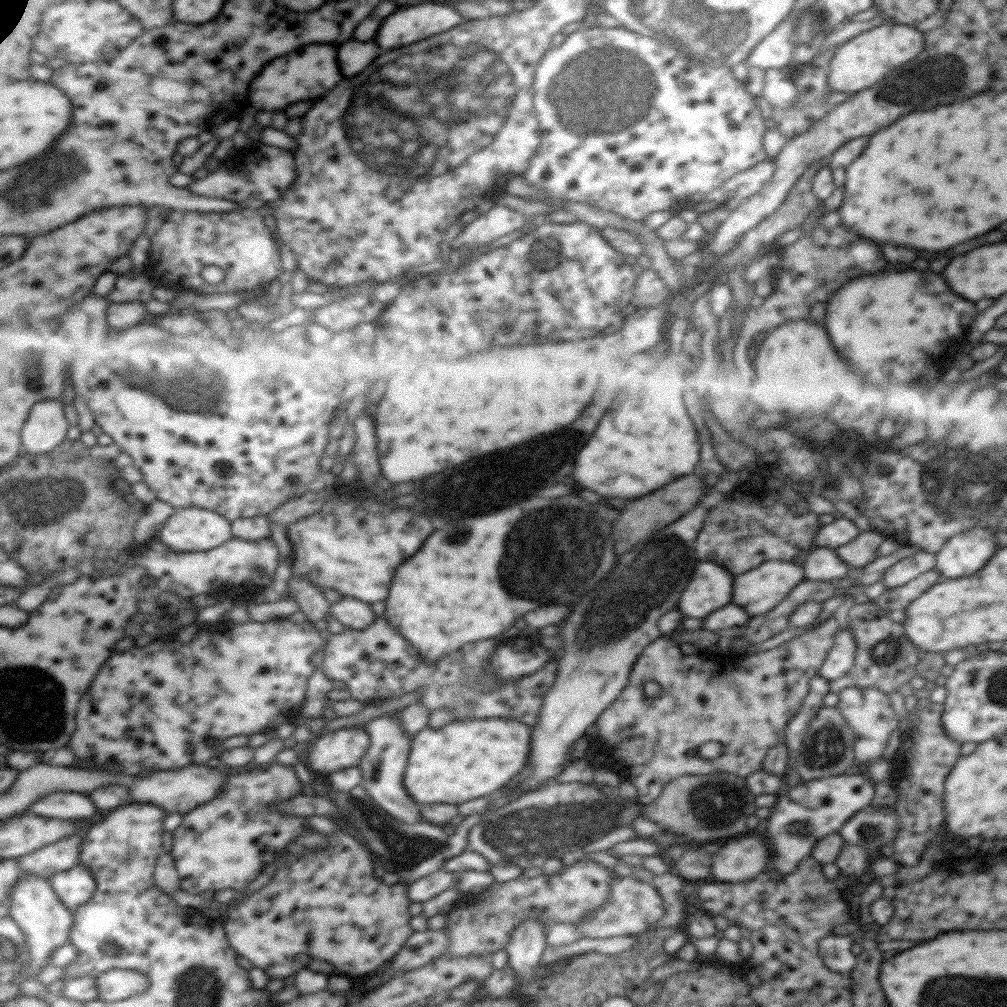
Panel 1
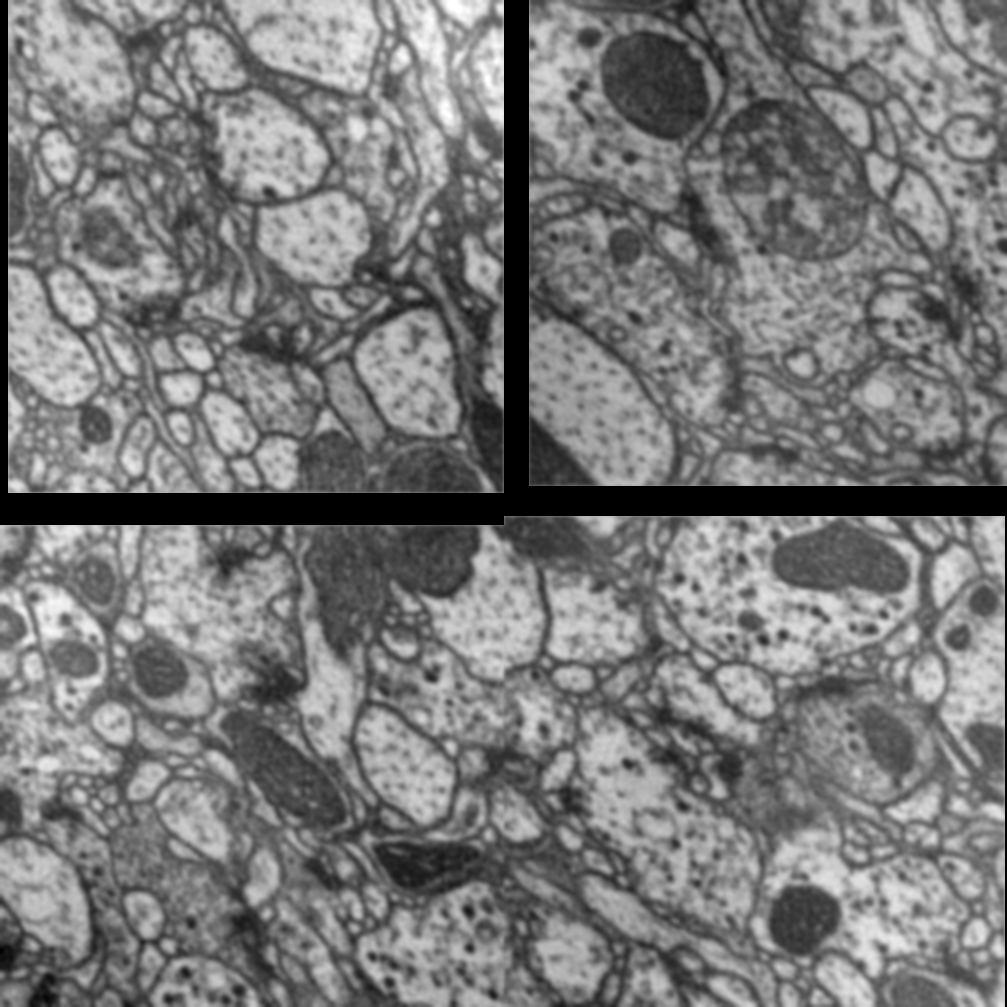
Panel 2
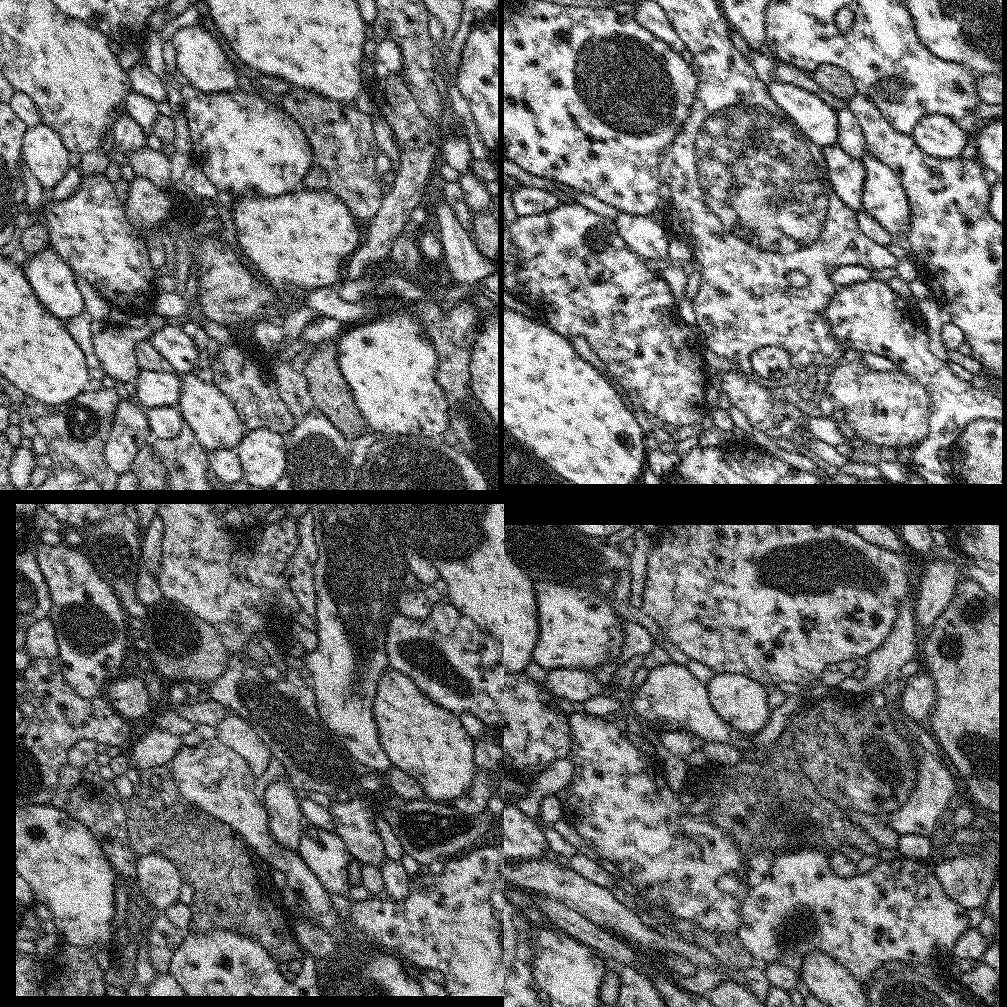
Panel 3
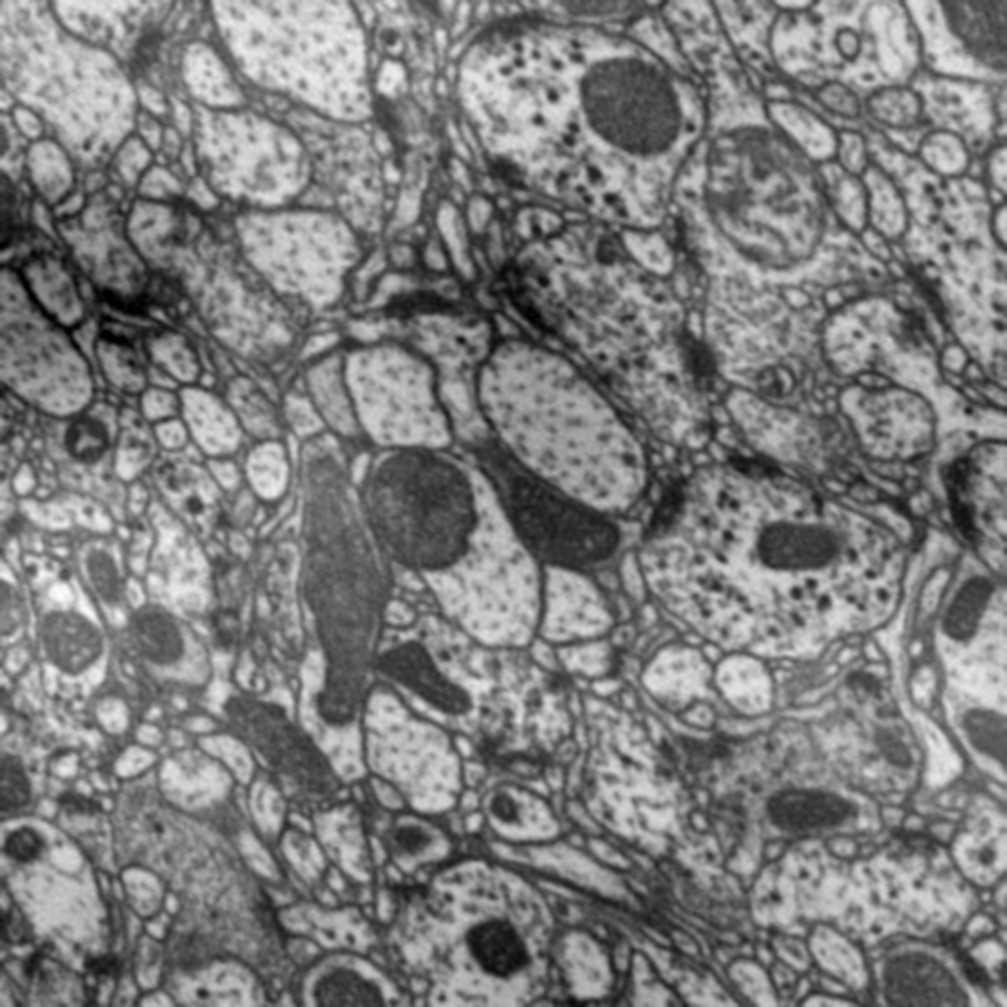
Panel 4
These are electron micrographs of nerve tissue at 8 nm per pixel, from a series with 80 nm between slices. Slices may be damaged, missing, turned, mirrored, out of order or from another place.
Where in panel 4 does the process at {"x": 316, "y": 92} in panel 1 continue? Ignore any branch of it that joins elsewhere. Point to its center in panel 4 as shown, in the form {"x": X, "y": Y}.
{"x": 887, "y": 212}

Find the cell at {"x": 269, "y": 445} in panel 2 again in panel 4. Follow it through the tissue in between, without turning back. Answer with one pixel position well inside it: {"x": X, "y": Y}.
{"x": 267, "y": 468}

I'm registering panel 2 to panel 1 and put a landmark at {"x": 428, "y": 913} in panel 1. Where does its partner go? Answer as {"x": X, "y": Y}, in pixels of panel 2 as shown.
{"x": 358, "y": 914}

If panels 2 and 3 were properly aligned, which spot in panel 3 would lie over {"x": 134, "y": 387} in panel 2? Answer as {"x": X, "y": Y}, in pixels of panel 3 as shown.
{"x": 121, "y": 384}

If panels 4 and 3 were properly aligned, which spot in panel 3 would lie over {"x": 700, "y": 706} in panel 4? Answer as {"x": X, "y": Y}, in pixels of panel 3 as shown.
{"x": 691, "y": 727}

